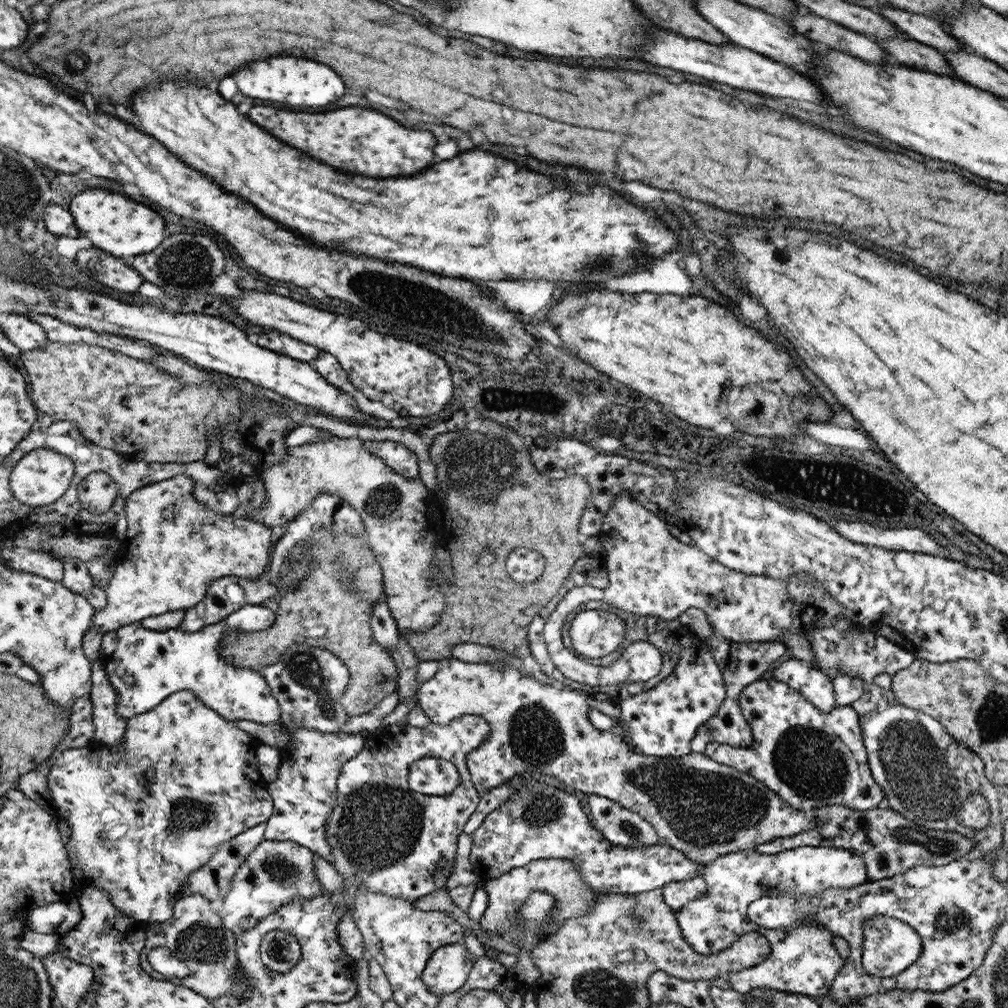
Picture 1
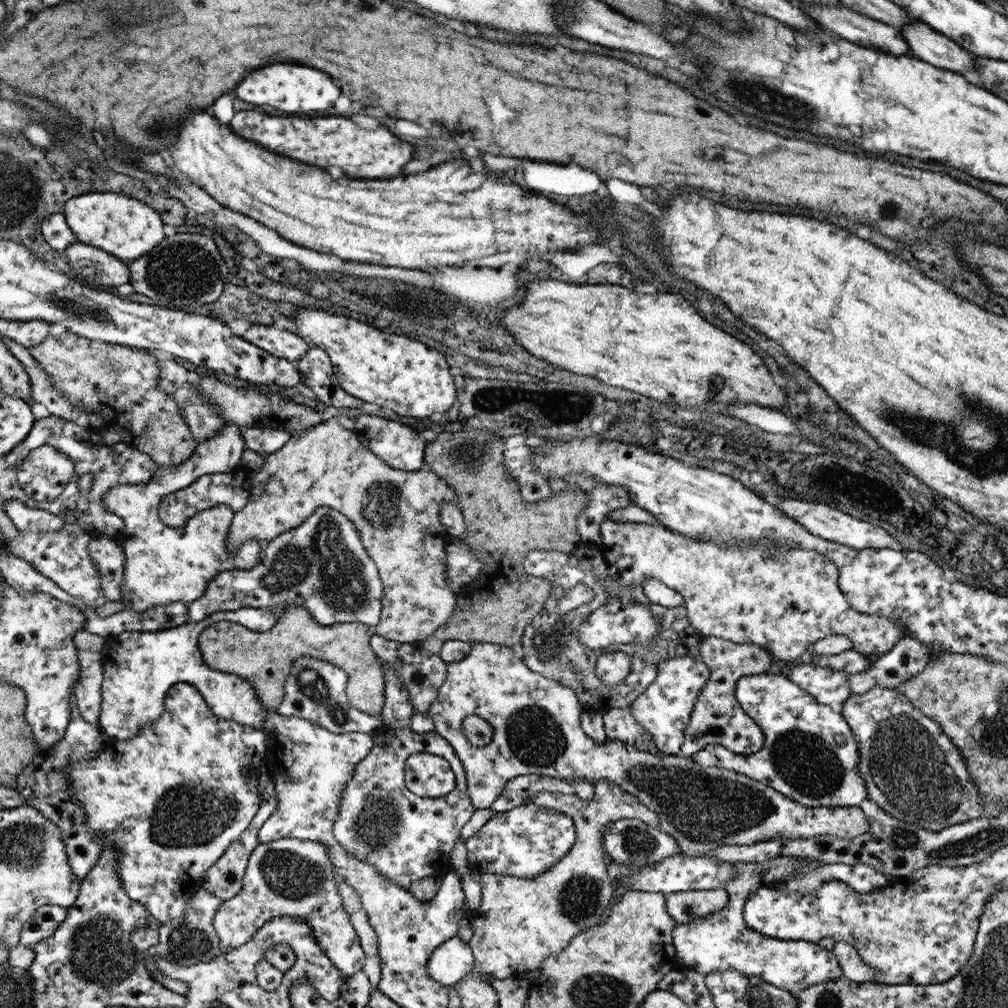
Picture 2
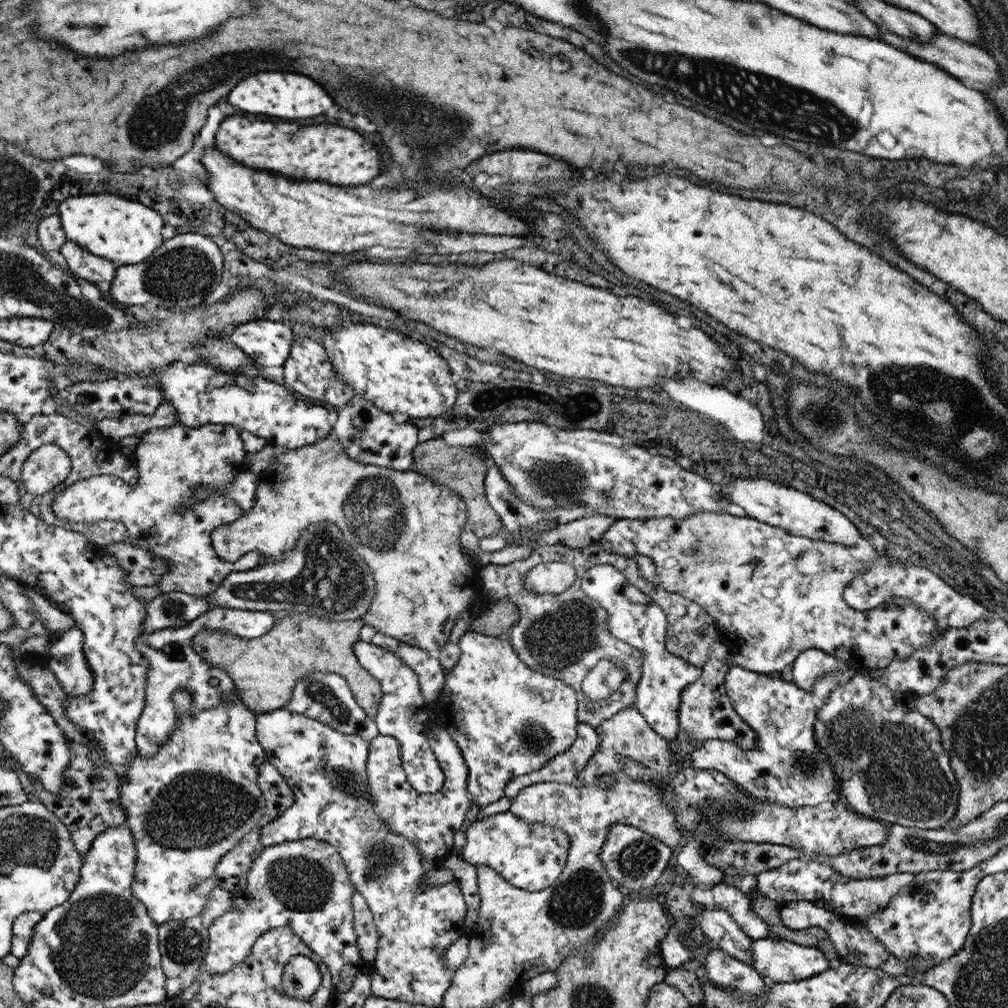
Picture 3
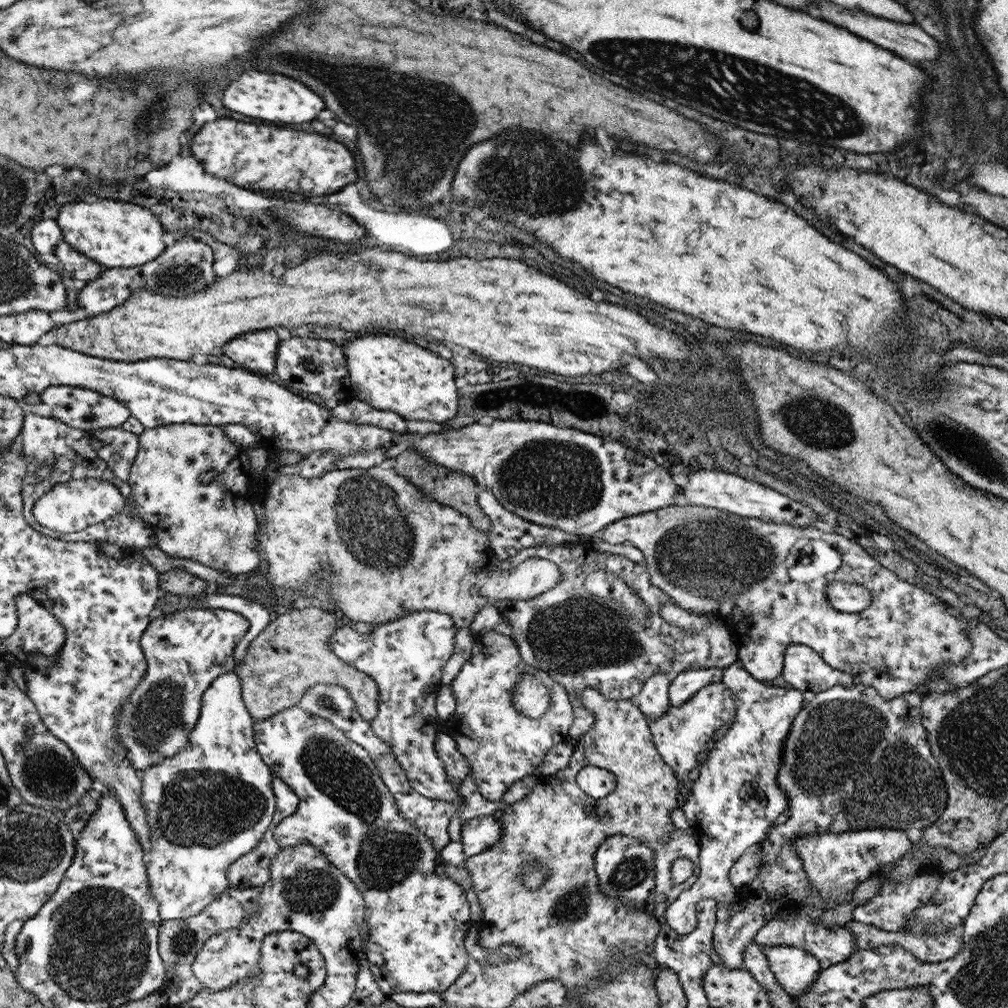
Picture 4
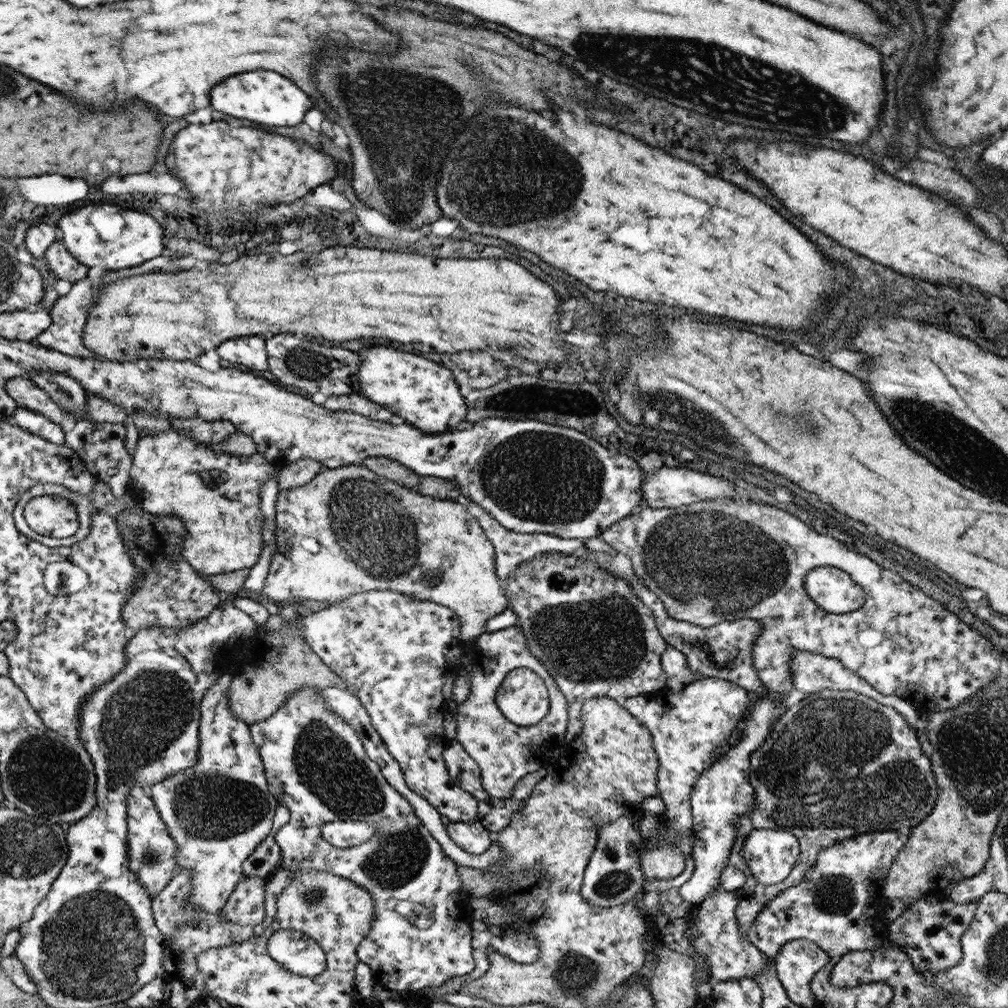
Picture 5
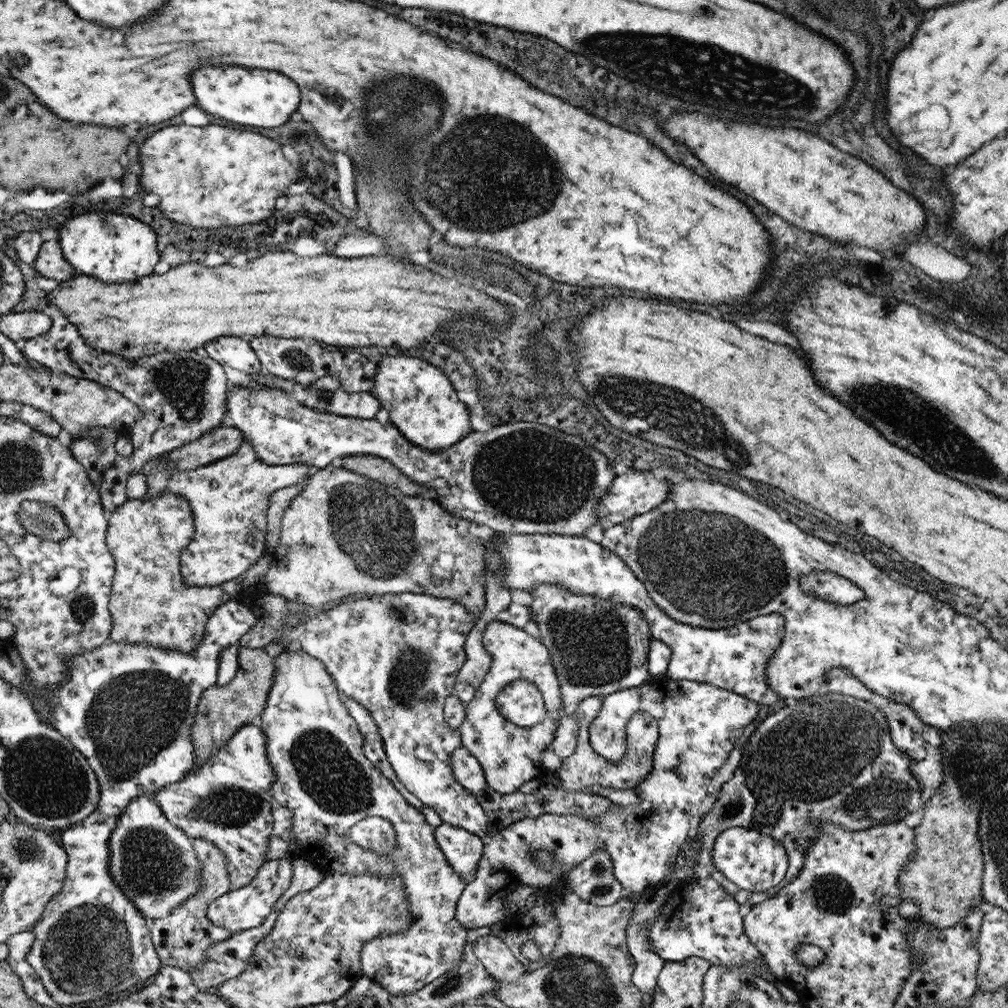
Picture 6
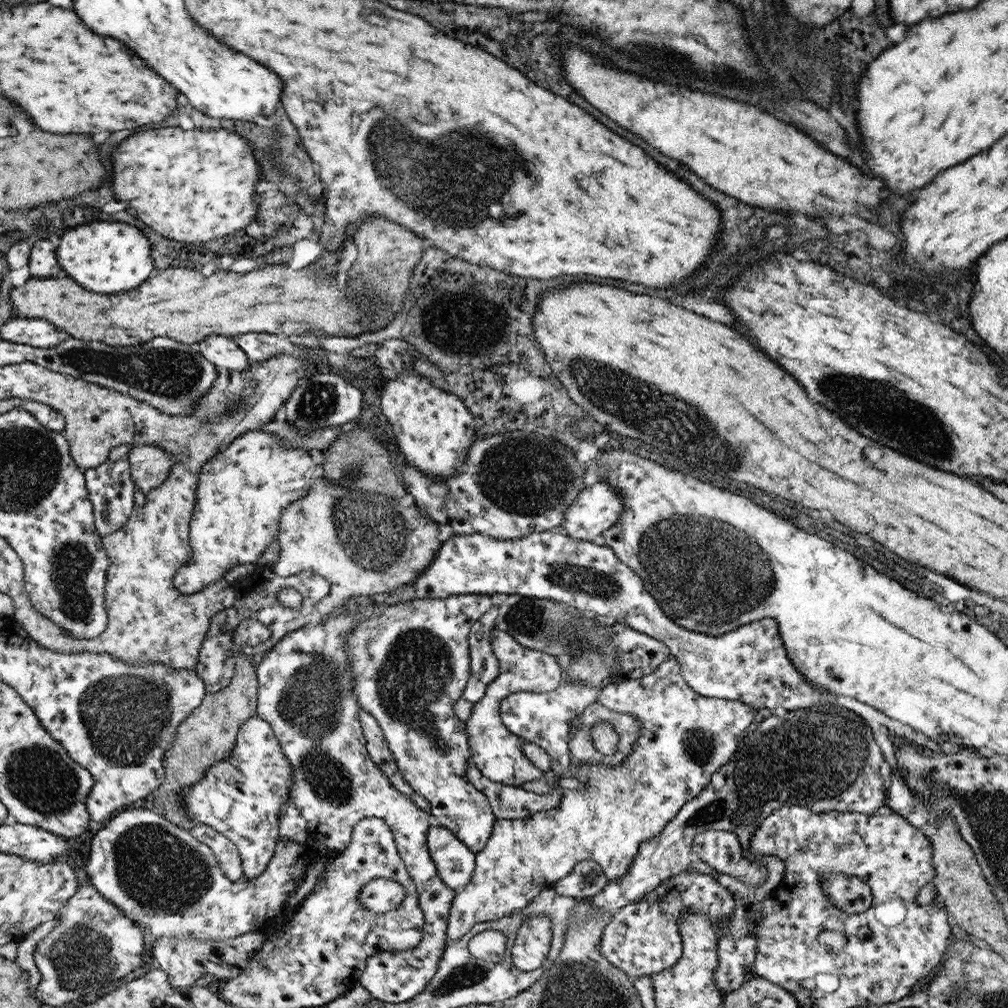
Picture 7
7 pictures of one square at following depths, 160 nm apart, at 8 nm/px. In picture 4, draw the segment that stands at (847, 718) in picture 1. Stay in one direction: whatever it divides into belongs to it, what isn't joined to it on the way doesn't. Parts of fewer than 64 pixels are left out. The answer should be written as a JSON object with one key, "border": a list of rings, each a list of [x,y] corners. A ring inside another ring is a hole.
{"border":[[[738,660],[723,668],[720,682],[735,696],[737,714],[730,729],[706,750],[681,809],[689,834],[699,844],[699,876],[666,906],[663,914],[667,926],[679,934],[695,928],[694,908],[698,900],[713,898],[716,902],[730,903],[739,896],[728,879],[732,865],[747,848],[759,843],[773,820],[787,810],[787,795],[776,785],[776,777],[791,721],[805,704],[799,690],[765,685],[753,678]]]}

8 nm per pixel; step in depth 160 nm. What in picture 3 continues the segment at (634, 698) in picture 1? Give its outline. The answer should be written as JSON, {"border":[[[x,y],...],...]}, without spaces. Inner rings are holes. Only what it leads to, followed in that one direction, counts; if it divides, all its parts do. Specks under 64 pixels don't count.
{"border":[[[606,564],[593,565],[581,575],[580,587],[608,612],[606,620],[608,631],[620,641],[639,649],[643,656],[643,671],[636,684],[633,706],[643,714],[651,728],[665,740],[677,738],[681,692],[689,683],[699,678],[701,667],[689,664],[667,651],[664,647],[666,615],[661,606],[655,599],[643,594],[627,582],[620,570]]]}

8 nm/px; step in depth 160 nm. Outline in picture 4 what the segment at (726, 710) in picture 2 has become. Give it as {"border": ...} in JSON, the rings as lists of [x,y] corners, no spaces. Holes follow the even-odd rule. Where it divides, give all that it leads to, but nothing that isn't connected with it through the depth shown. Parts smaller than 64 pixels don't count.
{"border":[[[719,667],[688,668],[673,676],[669,684],[669,701],[671,706],[682,705],[692,694],[700,688],[720,682],[723,669]]]}

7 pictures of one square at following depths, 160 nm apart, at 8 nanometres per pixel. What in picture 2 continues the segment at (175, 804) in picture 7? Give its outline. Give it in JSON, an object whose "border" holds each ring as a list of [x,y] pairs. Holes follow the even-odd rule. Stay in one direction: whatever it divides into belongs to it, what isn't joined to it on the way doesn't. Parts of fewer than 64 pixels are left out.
{"border":[[[300,606],[283,607],[275,626],[265,632],[253,632],[240,624],[224,621],[205,627],[200,632],[198,645],[205,663],[221,672],[236,673],[255,688],[260,703],[275,711],[284,697],[284,682],[291,662],[300,656],[331,661],[348,673],[347,697],[349,705],[361,712],[379,716],[384,706],[383,663],[371,649],[370,638],[374,627],[360,622],[339,622],[320,625],[315,617]]]}

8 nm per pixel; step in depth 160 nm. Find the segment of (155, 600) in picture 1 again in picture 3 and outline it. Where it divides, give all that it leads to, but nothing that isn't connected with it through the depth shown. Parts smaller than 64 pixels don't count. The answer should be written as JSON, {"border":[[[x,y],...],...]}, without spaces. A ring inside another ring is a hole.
{"border":[[[210,424],[199,428],[187,428],[183,425],[156,427],[145,430],[134,448],[133,457],[137,469],[135,484],[125,484],[118,476],[95,475],[76,480],[65,487],[52,499],[52,513],[59,520],[67,522],[96,522],[97,520],[117,521],[126,528],[127,543],[151,552],[155,558],[165,559],[168,571],[164,572],[157,585],[163,593],[182,592],[191,596],[203,597],[216,590],[220,582],[230,572],[251,570],[259,565],[257,551],[246,552],[235,562],[226,561],[212,549],[212,530],[224,524],[232,523],[243,514],[241,506],[226,493],[226,486],[233,477],[248,470],[244,463],[247,452],[240,439],[240,433],[233,425]],[[200,488],[216,488],[199,502],[193,503],[184,511],[176,511],[178,504],[184,504],[192,492]]]}

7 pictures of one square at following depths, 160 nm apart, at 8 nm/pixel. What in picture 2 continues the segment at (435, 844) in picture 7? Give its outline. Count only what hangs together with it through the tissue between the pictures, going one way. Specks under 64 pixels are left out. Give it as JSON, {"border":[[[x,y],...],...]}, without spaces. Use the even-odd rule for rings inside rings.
{"border":[[[526,802],[511,810],[493,813],[465,843],[470,869],[478,874],[513,876],[533,879],[548,871],[576,842],[572,817],[553,809]]]}

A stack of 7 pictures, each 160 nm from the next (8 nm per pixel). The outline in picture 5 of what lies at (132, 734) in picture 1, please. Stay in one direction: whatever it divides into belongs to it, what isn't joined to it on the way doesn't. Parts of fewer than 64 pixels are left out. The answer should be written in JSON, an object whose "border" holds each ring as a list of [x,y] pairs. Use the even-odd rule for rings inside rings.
{"border":[[[232,673],[221,675],[200,700],[199,755],[196,764],[146,787],[147,796],[167,825],[169,836],[175,841],[177,872],[187,870],[191,876],[192,887],[182,900],[182,906],[191,905],[194,909],[214,915],[223,908],[228,896],[244,879],[241,864],[269,834],[274,811],[279,806],[272,792],[269,792],[264,764],[252,741],[251,730],[245,721],[233,715],[229,707],[227,692],[231,680]]]}

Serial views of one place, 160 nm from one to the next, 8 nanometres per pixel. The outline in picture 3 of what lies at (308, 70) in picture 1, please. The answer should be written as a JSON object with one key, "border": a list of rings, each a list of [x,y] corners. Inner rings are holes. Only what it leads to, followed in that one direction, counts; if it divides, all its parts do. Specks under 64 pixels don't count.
{"border":[[[259,72],[259,74],[253,74],[249,78],[241,80],[241,84],[237,84],[237,88],[233,88],[233,92],[229,92],[224,106],[227,109],[235,106],[243,112],[265,114],[265,116],[273,116],[273,118],[285,118],[285,120],[297,118],[297,120],[301,120],[301,118],[324,114],[327,108],[331,108],[331,104],[333,102],[323,92],[323,88],[317,86],[307,76],[281,74],[281,72]]]}

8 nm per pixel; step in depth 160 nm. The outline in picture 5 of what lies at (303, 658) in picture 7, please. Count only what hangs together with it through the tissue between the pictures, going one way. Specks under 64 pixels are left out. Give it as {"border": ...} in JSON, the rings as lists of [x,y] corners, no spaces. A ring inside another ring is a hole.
{"border":[[[301,687],[292,692],[292,695],[284,700],[283,706],[279,706],[275,714],[248,725],[251,730],[252,741],[255,743],[256,749],[259,750],[260,760],[264,764],[264,773],[267,777],[269,792],[276,798],[278,805],[285,807],[289,811],[288,821],[277,830],[274,834],[275,842],[279,845],[282,856],[281,869],[288,869],[293,873],[303,871],[317,871],[319,873],[329,873],[341,879],[347,879],[363,888],[368,889],[375,901],[375,915],[372,918],[371,930],[364,939],[361,940],[356,948],[356,956],[359,962],[366,964],[372,972],[372,980],[375,986],[389,989],[394,993],[400,991],[419,991],[427,987],[438,987],[440,984],[447,982],[453,977],[467,975],[475,968],[475,960],[471,958],[471,928],[469,922],[471,918],[465,916],[467,914],[467,900],[461,900],[461,889],[463,885],[460,881],[460,876],[456,872],[457,865],[453,864],[447,854],[440,847],[440,843],[431,835],[431,833],[423,825],[420,817],[413,812],[412,806],[404,797],[390,785],[380,772],[379,766],[375,765],[366,756],[362,743],[355,736],[353,728],[349,726],[340,716],[337,716],[326,704],[324,698],[320,695],[319,689],[315,687]],[[333,820],[364,820],[370,825],[375,826],[377,832],[369,841],[366,841],[362,846],[348,847],[338,849],[327,843],[321,837],[319,828],[325,822],[333,822]]]}

